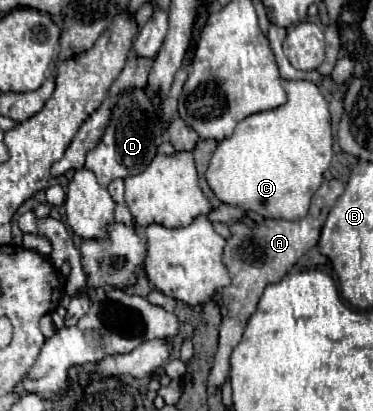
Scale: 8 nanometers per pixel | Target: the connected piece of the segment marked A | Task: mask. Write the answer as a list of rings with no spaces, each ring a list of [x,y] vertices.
[[[336,178],[326,180],[320,186],[320,190],[316,192],[316,198],[312,202],[312,208],[308,210],[308,216],[302,218],[300,222],[264,220],[264,222],[256,224],[254,228],[244,224],[244,222],[230,224],[232,236],[226,240],[222,262],[230,272],[232,284],[222,288],[222,302],[228,308],[228,316],[222,320],[222,326],[220,326],[220,346],[218,346],[214,366],[212,366],[210,378],[208,378],[208,392],[210,394],[224,384],[228,370],[230,370],[230,354],[244,334],[246,320],[256,312],[256,304],[258,304],[266,284],[274,284],[274,282],[282,280],[282,276],[288,274],[292,264],[296,264],[296,260],[300,256],[304,256],[306,250],[310,250],[312,246],[318,244],[320,230],[326,222],[326,216],[342,192],[344,192],[342,180],[336,180]]]

